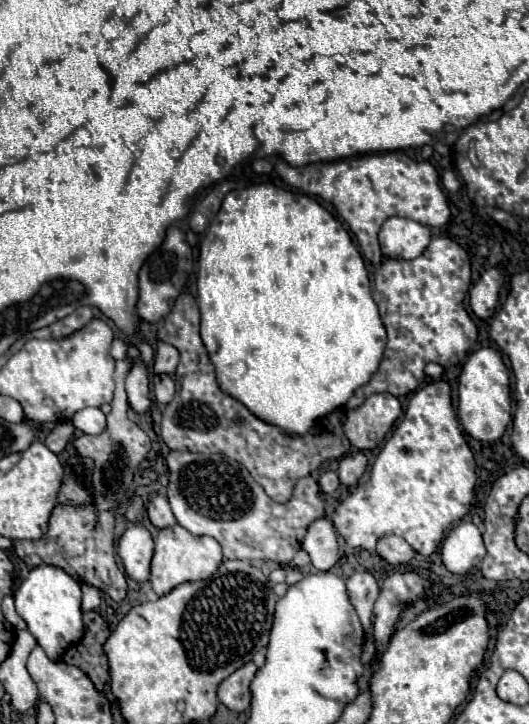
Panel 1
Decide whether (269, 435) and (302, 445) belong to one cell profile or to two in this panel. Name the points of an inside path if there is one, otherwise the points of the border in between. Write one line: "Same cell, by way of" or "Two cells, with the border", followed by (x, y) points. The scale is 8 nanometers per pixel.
Same cell, by way of (285, 443)

